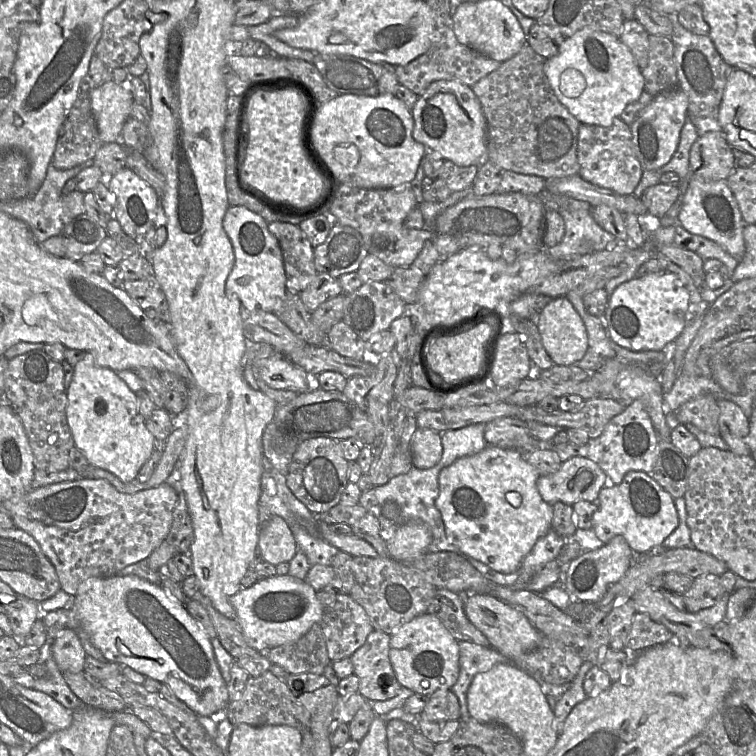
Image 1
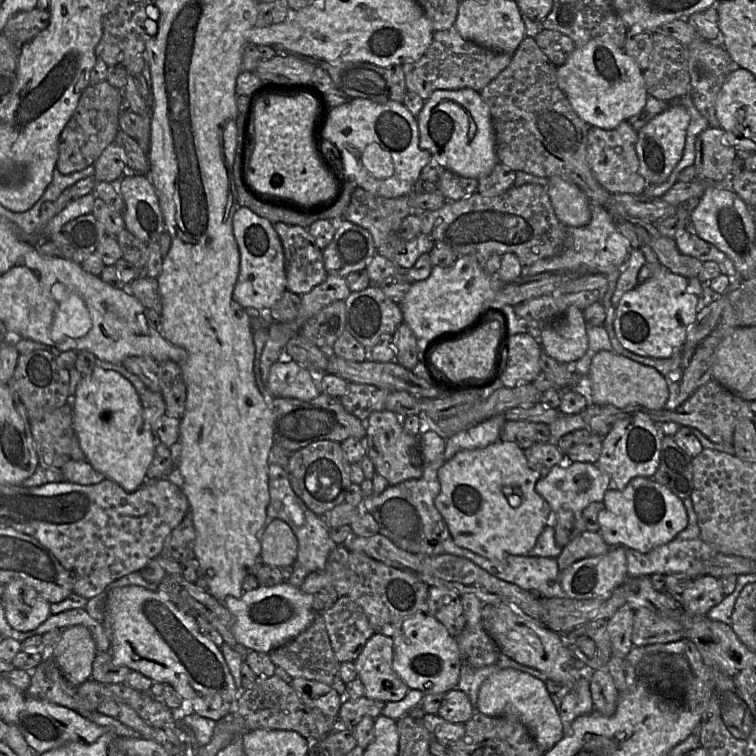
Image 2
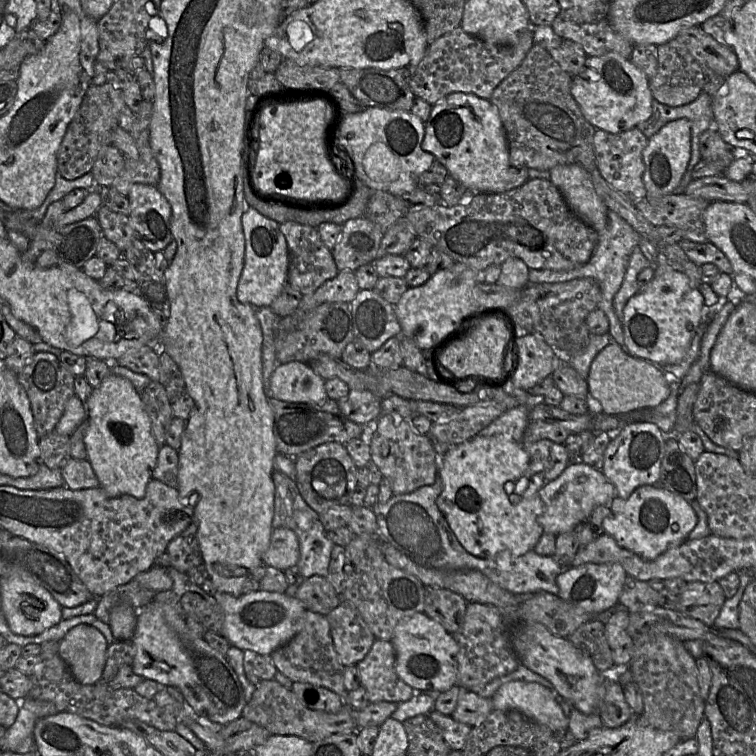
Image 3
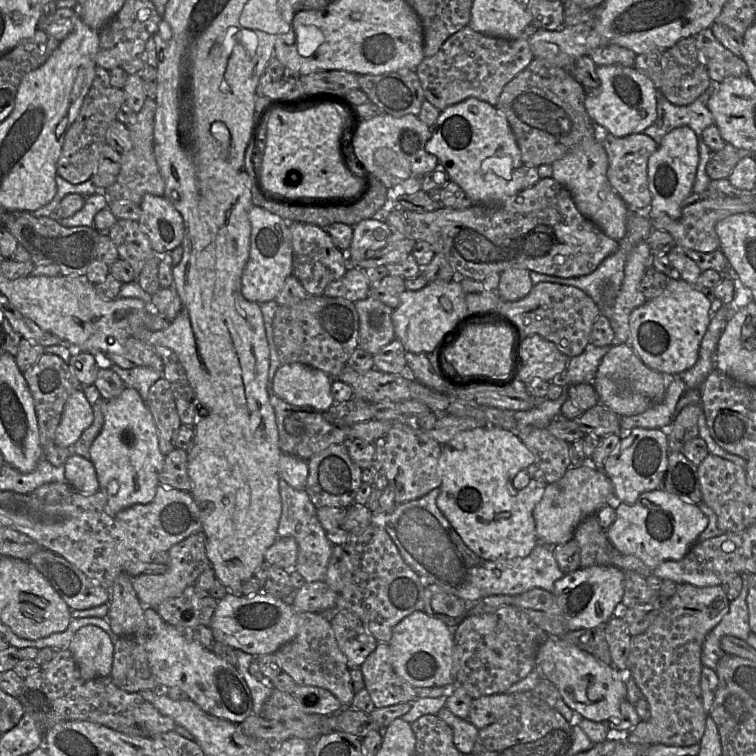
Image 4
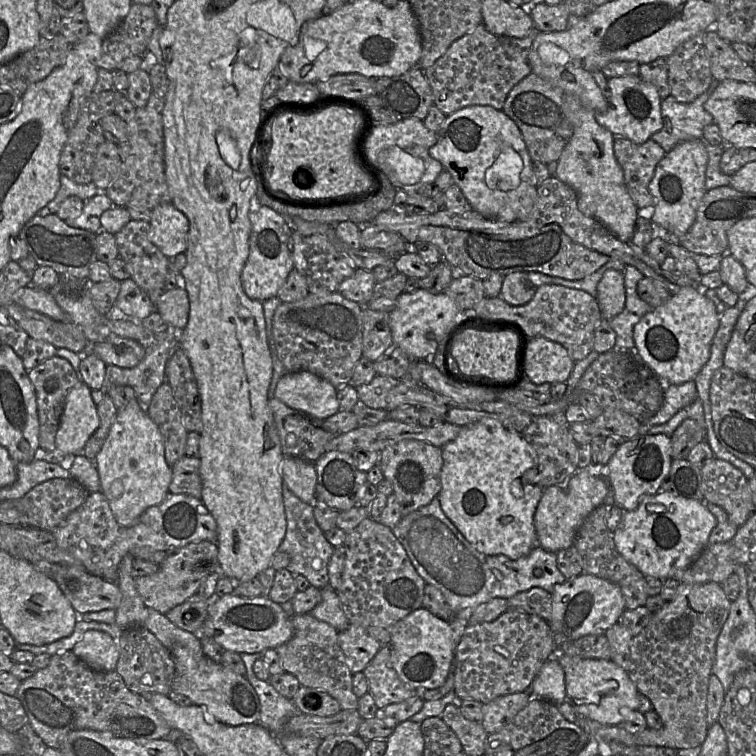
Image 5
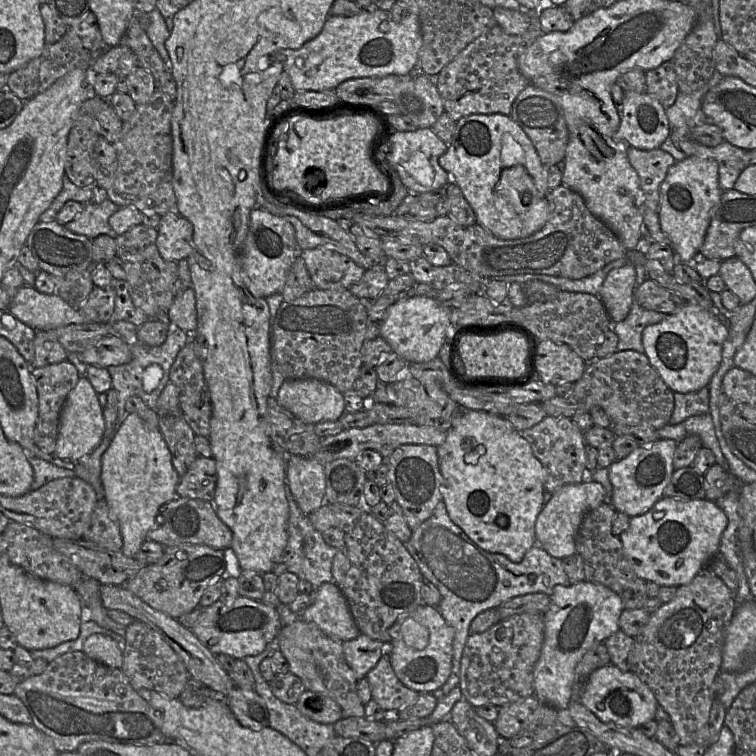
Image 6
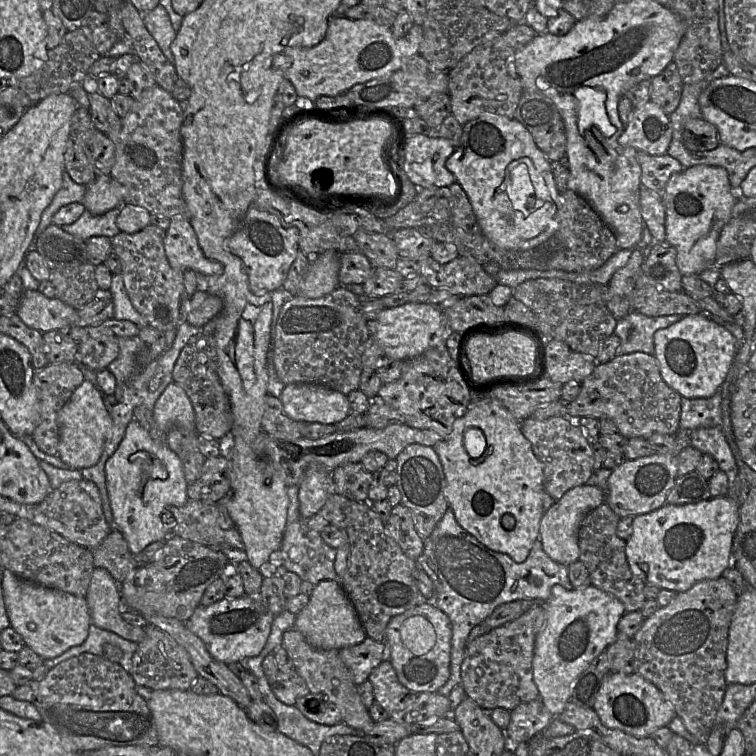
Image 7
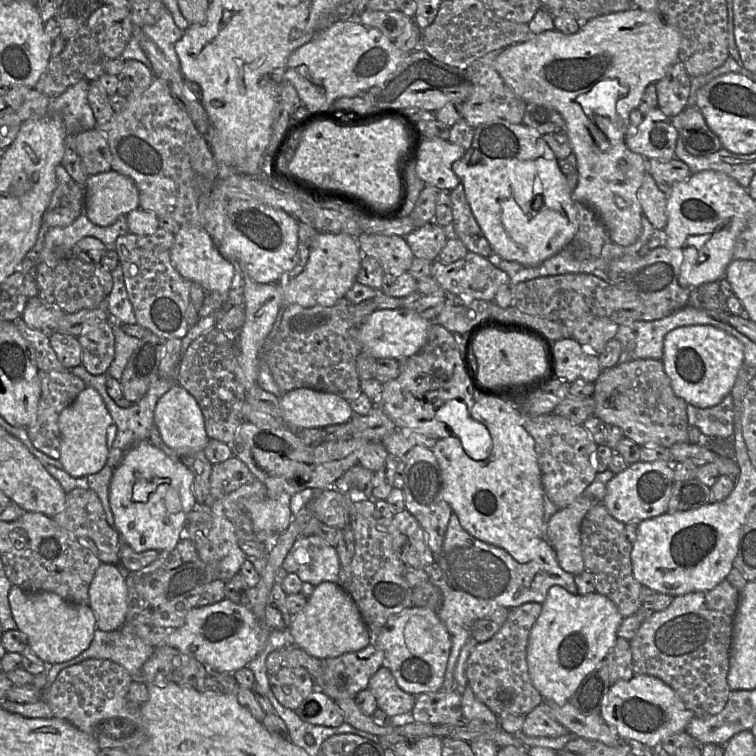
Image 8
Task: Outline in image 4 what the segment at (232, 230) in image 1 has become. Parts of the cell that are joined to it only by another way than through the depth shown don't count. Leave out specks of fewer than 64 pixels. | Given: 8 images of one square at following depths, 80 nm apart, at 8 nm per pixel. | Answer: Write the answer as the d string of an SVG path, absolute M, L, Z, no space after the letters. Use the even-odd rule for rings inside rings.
M252 205L249 220L250 250L242 274L241 292L248 301L261 304L275 300L286 279L293 273L292 237L289 223L262 207Z

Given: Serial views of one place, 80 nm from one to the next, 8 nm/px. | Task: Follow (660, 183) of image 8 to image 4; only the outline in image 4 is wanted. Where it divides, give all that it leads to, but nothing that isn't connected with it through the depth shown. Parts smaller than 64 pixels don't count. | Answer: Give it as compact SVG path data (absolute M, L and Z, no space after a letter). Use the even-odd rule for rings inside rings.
M602 132L601 143L607 153L607 177L613 189L628 205L630 211L649 207L652 196L648 189L648 160L657 150L658 144L644 133L618 138L606 132Z

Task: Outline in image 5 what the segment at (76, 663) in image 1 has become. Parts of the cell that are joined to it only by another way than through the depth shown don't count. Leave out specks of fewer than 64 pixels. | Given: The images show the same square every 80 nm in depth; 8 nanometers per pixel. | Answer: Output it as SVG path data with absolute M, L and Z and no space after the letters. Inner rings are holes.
M87 630L72 652L90 668L100 672L114 671L119 658L118 647L111 636L99 630Z

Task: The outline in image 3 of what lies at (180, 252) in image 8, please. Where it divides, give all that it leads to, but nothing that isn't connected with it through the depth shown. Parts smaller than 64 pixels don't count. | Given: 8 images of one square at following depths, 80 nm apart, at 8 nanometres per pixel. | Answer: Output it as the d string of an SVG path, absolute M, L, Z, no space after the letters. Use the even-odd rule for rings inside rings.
M136 183L128 194L130 224L136 238L152 252L163 252L174 240L171 206L156 186Z

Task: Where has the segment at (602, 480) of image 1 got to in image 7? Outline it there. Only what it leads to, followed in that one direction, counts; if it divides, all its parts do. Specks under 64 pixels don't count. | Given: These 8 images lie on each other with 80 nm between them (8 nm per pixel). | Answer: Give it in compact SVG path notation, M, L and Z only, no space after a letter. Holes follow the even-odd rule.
M588 484L568 490L562 498L544 512L539 529L539 540L545 553L554 561L568 566L579 560L578 530L585 515L604 502L603 491Z

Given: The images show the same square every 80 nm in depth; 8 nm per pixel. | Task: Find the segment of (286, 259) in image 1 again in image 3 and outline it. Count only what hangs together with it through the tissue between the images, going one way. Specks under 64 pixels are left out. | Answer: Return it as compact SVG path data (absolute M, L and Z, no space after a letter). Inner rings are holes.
M288 221L280 224L280 230L286 238L289 253L287 283L303 296L313 293L338 274L332 251L321 240L317 228Z

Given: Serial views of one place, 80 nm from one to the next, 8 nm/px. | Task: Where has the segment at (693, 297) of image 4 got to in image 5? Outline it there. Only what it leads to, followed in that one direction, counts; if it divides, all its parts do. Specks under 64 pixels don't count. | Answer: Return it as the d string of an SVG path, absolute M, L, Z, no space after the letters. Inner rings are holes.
M685 286L673 293L663 305L644 315L633 329L633 338L641 360L663 383L666 381L670 384L682 384L693 381L708 362L719 324L720 314L714 303L704 295L703 289Z

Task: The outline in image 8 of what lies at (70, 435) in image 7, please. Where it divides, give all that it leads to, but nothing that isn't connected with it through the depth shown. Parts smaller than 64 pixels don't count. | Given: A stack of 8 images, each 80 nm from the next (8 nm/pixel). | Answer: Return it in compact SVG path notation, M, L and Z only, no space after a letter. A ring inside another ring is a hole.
M86 386L58 418L61 435L60 462L71 476L85 477L96 474L106 465L110 447L115 438L113 419L100 394Z

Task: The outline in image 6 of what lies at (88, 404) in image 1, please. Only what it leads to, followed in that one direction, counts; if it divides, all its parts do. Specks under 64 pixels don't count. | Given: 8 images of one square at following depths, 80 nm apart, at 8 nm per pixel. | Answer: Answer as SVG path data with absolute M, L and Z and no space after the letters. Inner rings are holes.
M129 413L122 424L116 429L109 447L101 457L101 482L104 499L111 512L111 518L118 524L122 534L122 552L127 557L136 558L150 530L158 526L156 516L160 507L178 498L177 485L180 476L172 464L171 452L160 429L148 428L135 413Z

